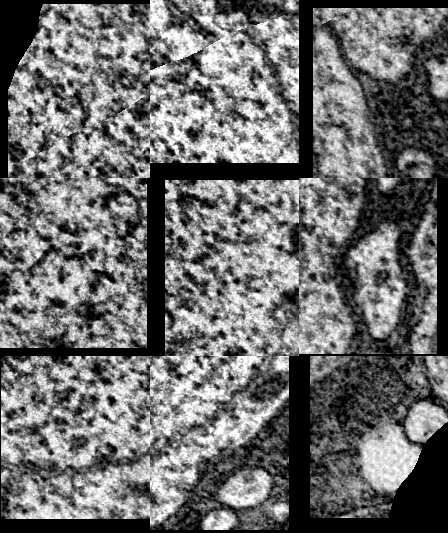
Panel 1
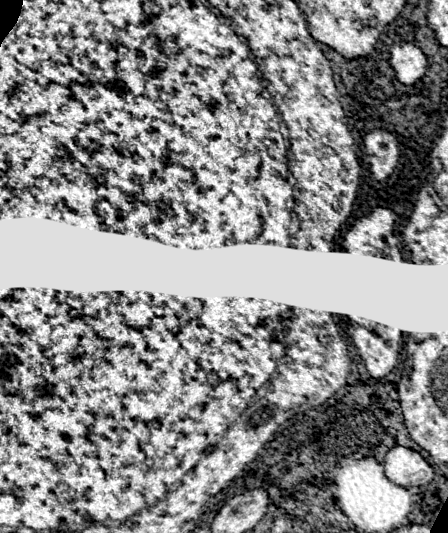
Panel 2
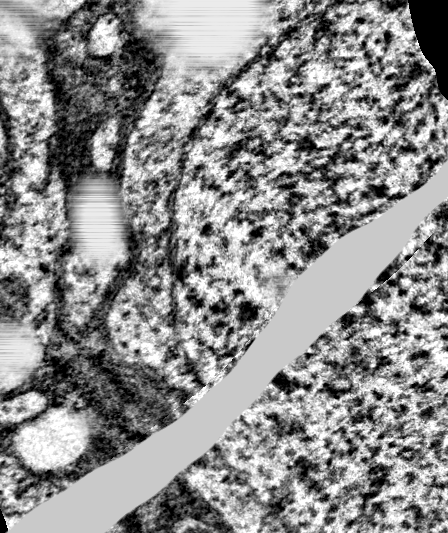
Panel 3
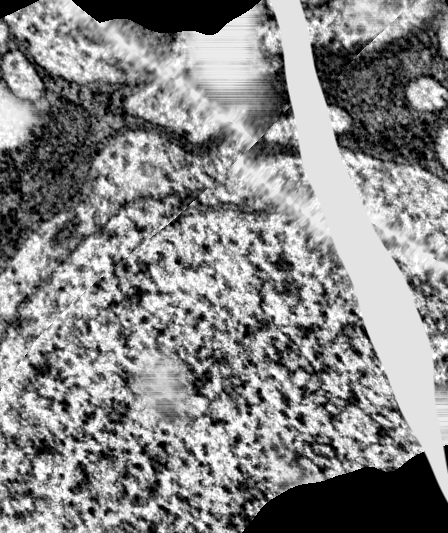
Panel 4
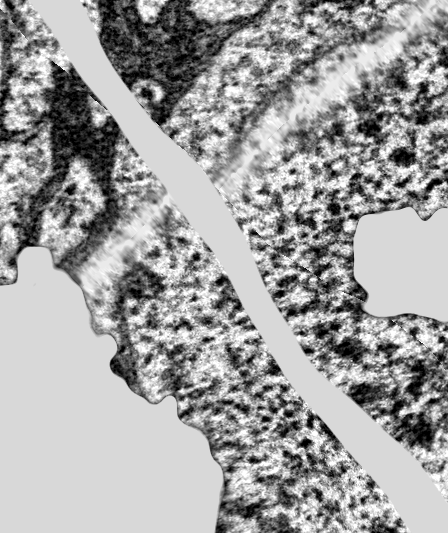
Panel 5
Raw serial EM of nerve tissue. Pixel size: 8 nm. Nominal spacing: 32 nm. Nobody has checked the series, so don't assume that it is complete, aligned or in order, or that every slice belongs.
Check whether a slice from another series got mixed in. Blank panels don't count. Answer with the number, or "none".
none

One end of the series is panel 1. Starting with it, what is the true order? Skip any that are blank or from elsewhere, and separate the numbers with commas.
1, 5, 2, 4, 3

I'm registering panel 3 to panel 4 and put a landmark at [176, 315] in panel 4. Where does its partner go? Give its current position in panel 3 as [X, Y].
[267, 271]

